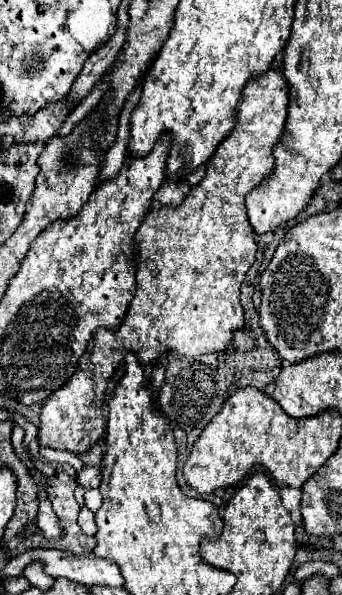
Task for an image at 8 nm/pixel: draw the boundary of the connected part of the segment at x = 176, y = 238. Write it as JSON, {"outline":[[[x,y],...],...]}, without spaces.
{"outline":[[[270,66],[260,76],[250,78],[238,108],[236,126],[208,158],[206,176],[190,188],[192,192],[180,206],[160,206],[148,212],[136,232],[136,262],[140,264],[136,266],[134,300],[118,328],[96,330],[76,372],[42,404],[38,432],[42,446],[86,452],[98,442],[104,434],[100,412],[106,384],[126,352],[136,352],[146,366],[158,362],[168,350],[196,358],[226,348],[232,332],[244,326],[240,284],[256,256],[254,230],[246,218],[244,198],[272,174],[272,148],[284,134],[288,92],[282,68]]]}

